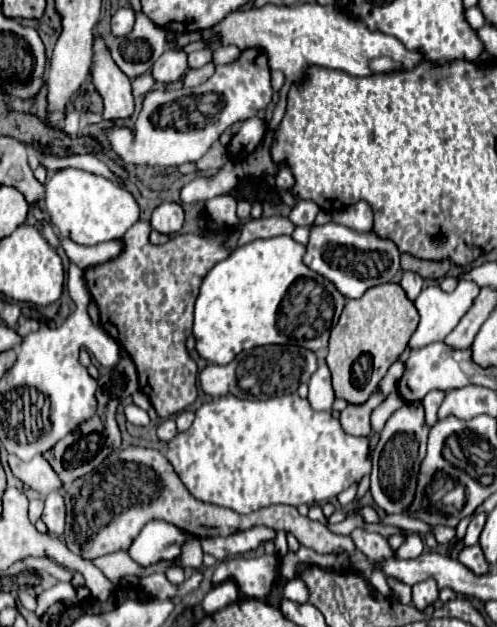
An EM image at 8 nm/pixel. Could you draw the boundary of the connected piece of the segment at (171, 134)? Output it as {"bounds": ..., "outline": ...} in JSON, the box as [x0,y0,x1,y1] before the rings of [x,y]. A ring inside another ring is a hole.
{"bounds":[109,48,273,166],"outline":[[[247,48],[231,64],[215,64],[215,74],[201,86],[189,90],[151,90],[143,100],[143,108],[135,122],[135,132],[127,128],[111,128],[109,142],[113,150],[129,164],[149,166],[181,166],[199,160],[219,136],[239,120],[257,116],[273,98],[271,70],[265,50]],[[205,94],[217,94],[215,104],[201,104]]]}

